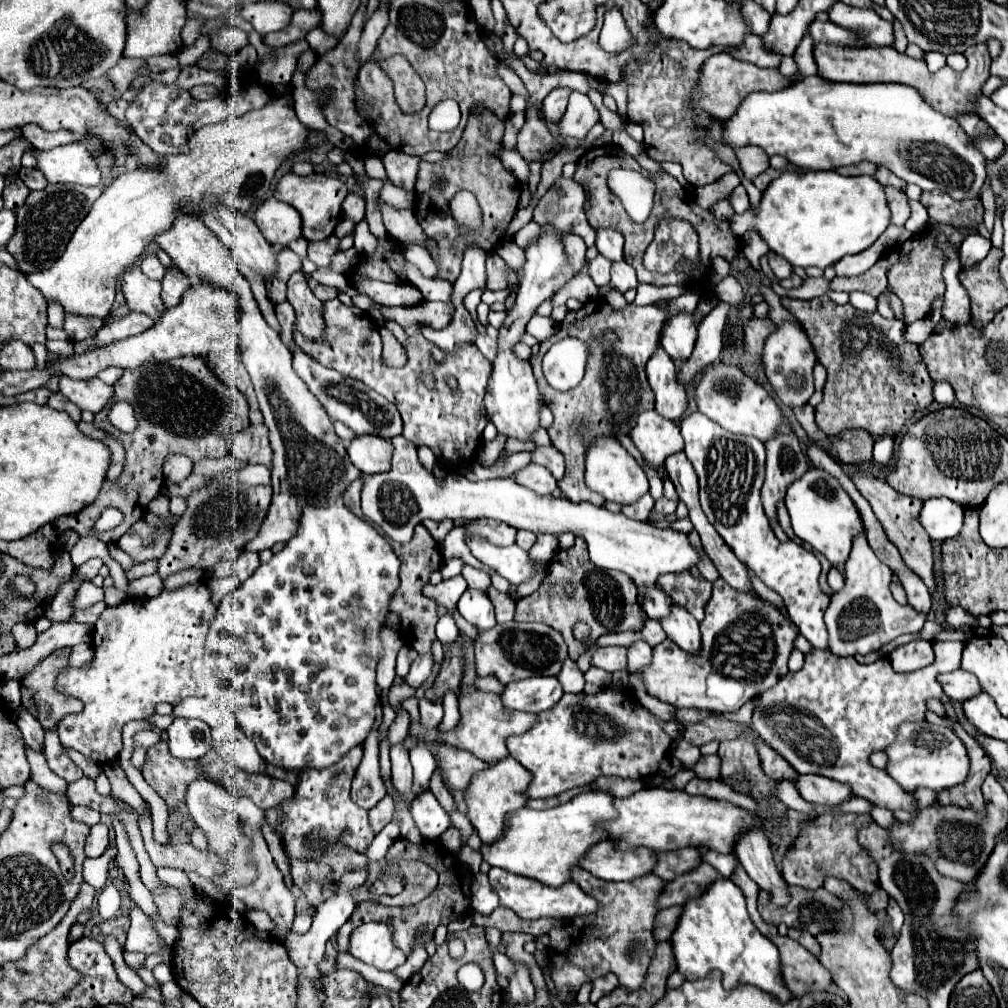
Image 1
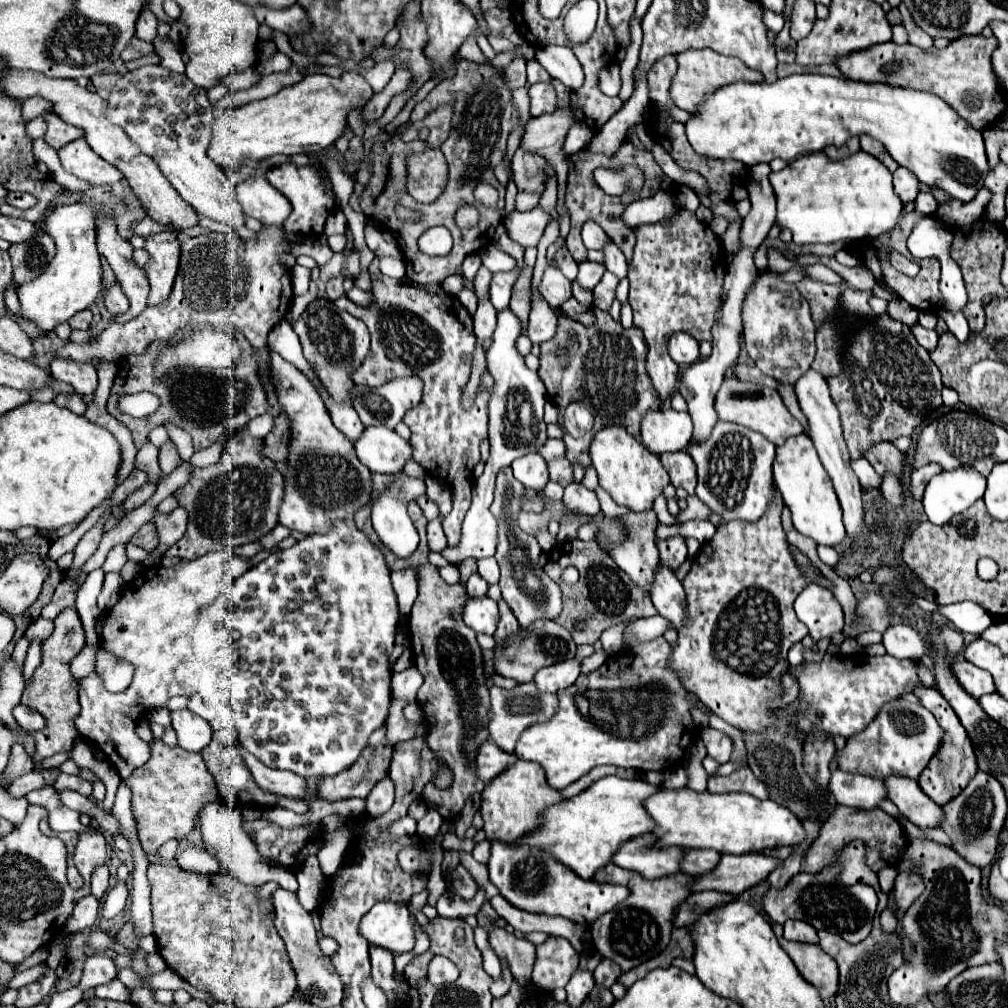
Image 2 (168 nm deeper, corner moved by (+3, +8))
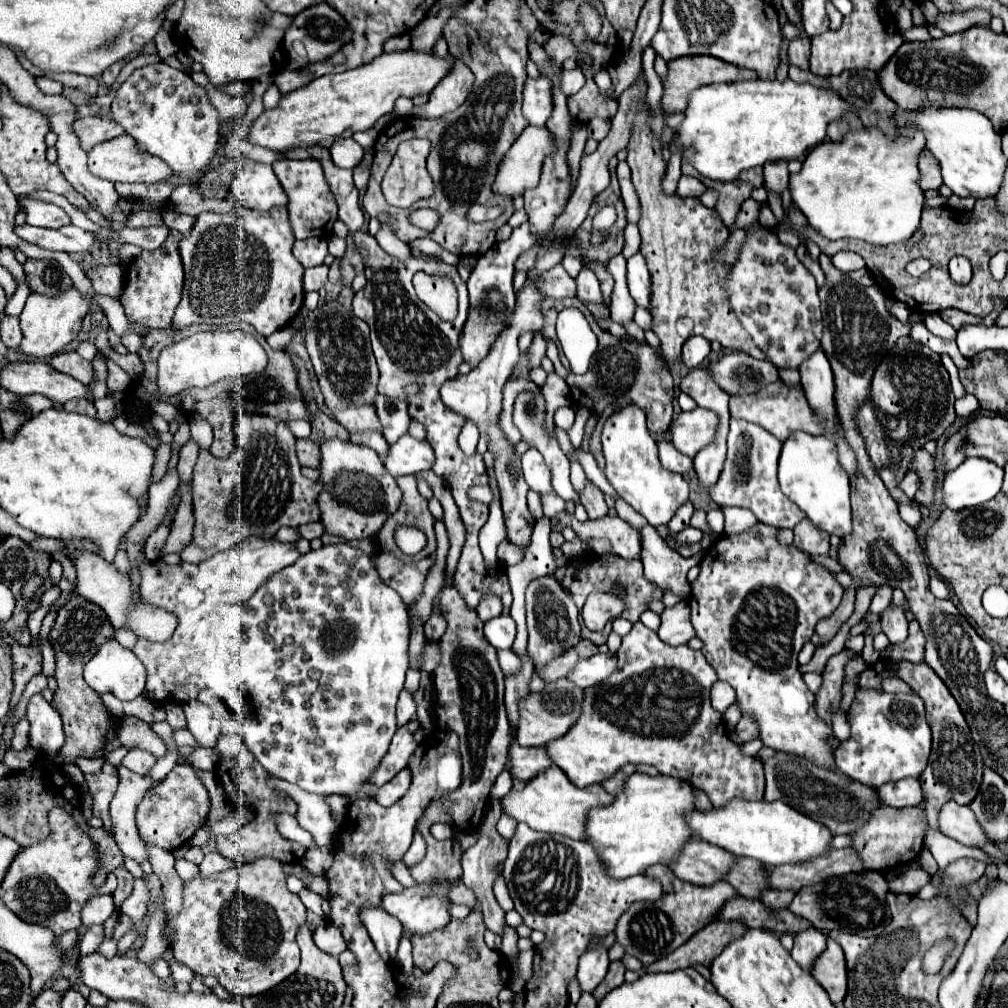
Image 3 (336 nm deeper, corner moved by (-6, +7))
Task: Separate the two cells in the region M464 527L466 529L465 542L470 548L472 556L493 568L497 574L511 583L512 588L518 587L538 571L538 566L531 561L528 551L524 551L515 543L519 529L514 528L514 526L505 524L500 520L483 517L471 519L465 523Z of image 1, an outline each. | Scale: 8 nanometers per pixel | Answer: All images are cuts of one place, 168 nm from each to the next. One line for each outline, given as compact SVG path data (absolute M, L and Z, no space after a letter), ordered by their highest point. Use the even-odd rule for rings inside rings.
M490 518L471 519L464 525L466 529L465 539L471 536L479 535L486 537L486 540L507 547L513 545L517 541L517 533L519 529L514 528L501 522L500 520L493 520Z
M479 535L471 536L465 542L474 558L493 568L511 583L512 588L518 587L538 571L538 566L531 561L528 551L516 543L502 547Z

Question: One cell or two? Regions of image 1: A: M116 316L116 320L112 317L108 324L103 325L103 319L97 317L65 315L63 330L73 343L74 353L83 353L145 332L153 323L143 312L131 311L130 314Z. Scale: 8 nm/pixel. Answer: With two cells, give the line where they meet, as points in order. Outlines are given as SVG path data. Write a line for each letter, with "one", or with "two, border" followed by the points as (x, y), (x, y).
A: two, border (102, 324), (91, 337), (73, 343)

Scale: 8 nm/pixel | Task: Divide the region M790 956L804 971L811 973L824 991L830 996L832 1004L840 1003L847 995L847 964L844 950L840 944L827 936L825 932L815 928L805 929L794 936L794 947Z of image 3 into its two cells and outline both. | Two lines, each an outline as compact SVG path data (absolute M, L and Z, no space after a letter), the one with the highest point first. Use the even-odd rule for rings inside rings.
M815 928L805 929L794 936L794 947L790 956L804 971L811 973L815 959L826 950L827 935Z
M827 936L826 950L815 959L811 976L830 996L832 1004L840 1003L847 995L847 964L840 944Z

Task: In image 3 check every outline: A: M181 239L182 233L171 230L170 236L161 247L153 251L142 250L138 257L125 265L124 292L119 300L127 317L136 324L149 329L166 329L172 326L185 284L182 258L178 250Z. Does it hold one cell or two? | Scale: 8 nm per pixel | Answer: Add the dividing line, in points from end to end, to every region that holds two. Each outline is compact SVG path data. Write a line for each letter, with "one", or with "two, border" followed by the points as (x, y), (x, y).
A: one

